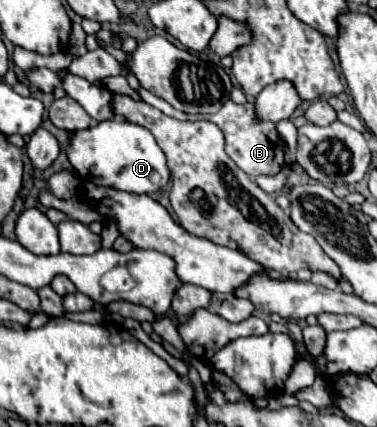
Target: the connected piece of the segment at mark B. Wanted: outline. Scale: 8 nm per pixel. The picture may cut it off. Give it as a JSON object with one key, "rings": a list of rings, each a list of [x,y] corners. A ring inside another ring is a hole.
{"rings":[[[226,101],[222,105],[222,109],[214,115],[204,117],[206,121],[216,123],[224,137],[226,137],[226,153],[228,157],[244,171],[248,173],[252,179],[258,175],[276,175],[282,169],[290,169],[294,173],[304,173],[304,169],[298,163],[288,163],[286,161],[286,147],[276,131],[276,123],[270,121],[262,121],[256,115],[254,103],[244,103],[244,105],[236,105],[234,101]]]}

